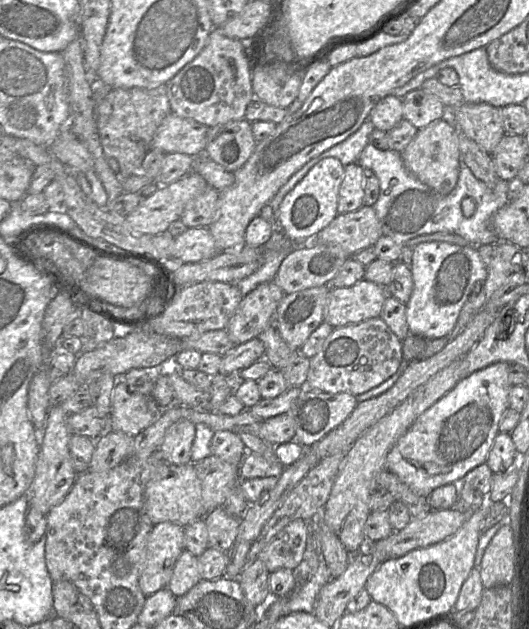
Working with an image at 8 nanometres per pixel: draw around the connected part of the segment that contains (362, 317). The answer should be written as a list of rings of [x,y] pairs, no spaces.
[[[365,279],[350,287],[330,288],[324,322],[339,328],[380,317],[387,295],[385,287]]]

